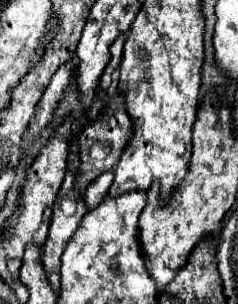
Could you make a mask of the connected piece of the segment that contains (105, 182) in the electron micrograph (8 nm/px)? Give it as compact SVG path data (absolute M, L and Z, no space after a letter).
M110 170L110 172L104 172L104 174L100 174L100 176L98 176L98 180L90 184L88 192L84 194L86 210L94 210L94 208L96 208L96 206L102 202L102 198L108 194L108 188L110 188L112 180L114 180L114 172Z

